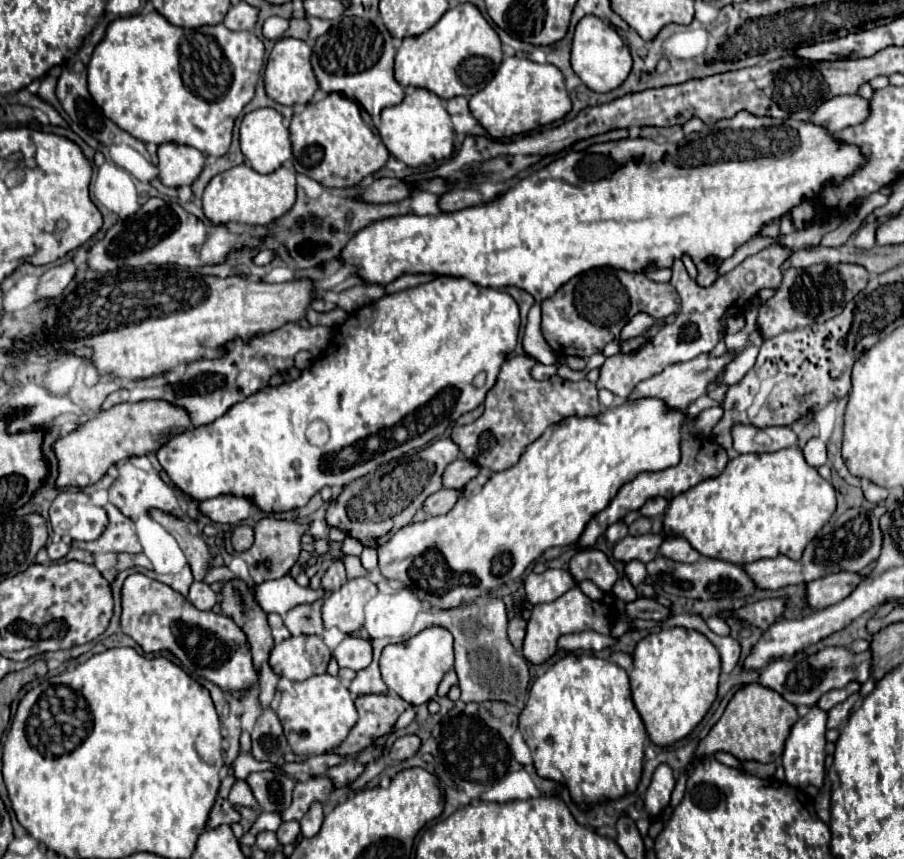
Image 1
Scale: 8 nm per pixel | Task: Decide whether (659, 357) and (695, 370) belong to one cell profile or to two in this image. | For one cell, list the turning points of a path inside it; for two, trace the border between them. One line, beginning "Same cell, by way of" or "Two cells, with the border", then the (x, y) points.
Two cells, with the border (634, 388), (641, 381), (646, 381), (662, 373), (669, 365), (683, 364), (685, 361), (695, 360), (695, 357), (700, 357), (702, 354), (708, 354)

